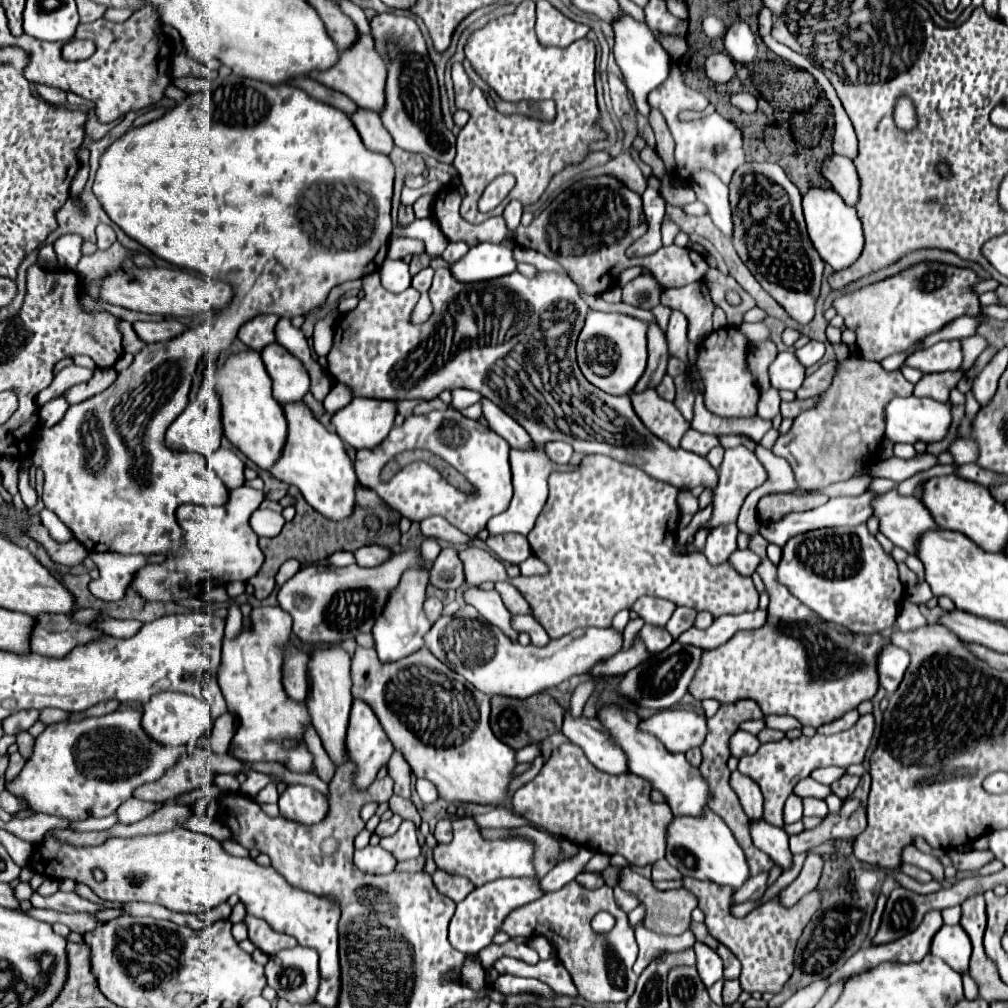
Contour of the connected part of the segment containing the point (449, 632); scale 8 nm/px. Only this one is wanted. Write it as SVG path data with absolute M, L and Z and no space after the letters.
M472 606L460 610L454 616L438 618L424 640L426 648L436 658L462 674L478 690L512 698L528 698L568 680L570 676L582 676L598 660L604 660L622 648L622 634L618 634L614 628L578 628L568 636L552 640L544 648L534 644L512 644L512 640L508 640L500 628L488 624L488 620L484 620Z

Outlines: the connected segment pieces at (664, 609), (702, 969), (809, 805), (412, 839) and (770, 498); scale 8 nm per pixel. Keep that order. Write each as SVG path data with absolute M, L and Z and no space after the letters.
M644 596L644 598L640 598L632 606L632 610L636 610L646 624L652 624L652 626L660 626L662 628L662 626L666 626L666 622L670 620L672 612L676 610L676 604L670 602L670 600Z
M696 942L694 950L696 950L696 968L698 968L698 974L700 974L702 982L706 984L706 988L710 988L714 982L722 980L722 960L706 944Z
M804 798L804 816L826 816L828 808L824 800L818 798Z
M404 820L396 834L380 840L380 846L388 850L396 860L410 860L420 856L420 844L416 836L416 824L412 820Z
M766 494L758 502L758 518L762 524L780 520L788 512L812 510L820 504L816 496L796 496L796 494Z

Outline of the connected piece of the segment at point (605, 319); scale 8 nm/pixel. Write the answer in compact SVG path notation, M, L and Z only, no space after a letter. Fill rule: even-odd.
M590 310L588 316L586 316L586 324L584 324L584 328L582 328L580 338L577 339L576 344L577 362L580 364L580 368L582 368L582 374L586 376L586 380L592 382L592 384L596 384L600 390L604 390L608 394L614 394L614 396L628 394L634 388L634 384L640 380L640 376L644 374L644 368L646 368L646 358L648 358L646 334L648 334L648 324L642 322L642 320L638 320L638 318L632 318L628 314L606 314L606 312ZM588 336L604 336L610 342L614 342L616 352L618 352L618 360L616 360L616 366L614 366L612 374L597 376L590 369L585 353Z

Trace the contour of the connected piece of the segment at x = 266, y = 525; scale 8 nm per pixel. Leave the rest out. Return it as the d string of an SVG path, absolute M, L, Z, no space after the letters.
M258 508L258 510L252 514L252 518L250 518L252 530L254 530L258 536L268 536L268 538L276 536L276 534L282 530L284 522L286 522L286 520L282 518L282 514L274 512L274 510L260 510L260 508Z

